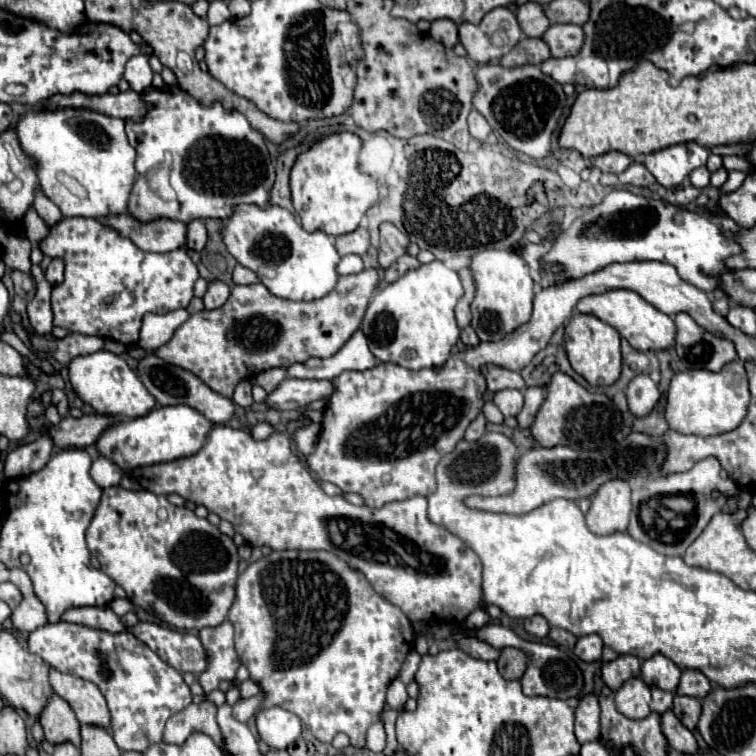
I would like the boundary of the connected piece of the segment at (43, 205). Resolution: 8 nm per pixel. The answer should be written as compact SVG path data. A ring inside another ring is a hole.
M37 190L37 194L35 194L33 206L35 206L37 214L47 222L47 226L53 226L55 222L59 222L59 220L63 218L63 214L59 212L59 208L57 208L47 196L43 196L43 192L39 192L39 190Z

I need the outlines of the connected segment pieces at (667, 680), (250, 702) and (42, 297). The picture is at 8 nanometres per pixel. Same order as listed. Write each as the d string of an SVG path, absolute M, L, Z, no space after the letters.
M655 654L653 658L645 660L641 664L641 678L645 684L661 688L661 690L669 690L675 692L677 684L679 684L679 676L681 670L675 662L671 662L669 658L665 658L663 654Z
M253 696L253 698L247 698L247 700L241 698L233 706L233 716L239 718L239 720L249 720L251 716L255 716L259 706L261 706L261 696Z
M32 265L32 275L37 283L37 294L27 304L27 318L31 328L37 334L49 334L53 328L53 312L51 312L51 286L45 280L44 272L39 265Z

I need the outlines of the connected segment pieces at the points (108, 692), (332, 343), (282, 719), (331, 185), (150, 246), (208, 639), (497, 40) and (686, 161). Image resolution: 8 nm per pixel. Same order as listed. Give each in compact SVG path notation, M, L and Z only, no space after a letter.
M61 620L57 624L47 624L47 626L33 630L29 634L27 646L29 646L31 654L39 654L51 668L97 684L97 688L103 692L103 696L107 700L107 706L111 712L111 722L113 722L111 736L121 752L129 752L129 750L145 752L149 744L161 742L167 718L173 716L175 712L183 710L187 704L191 704L191 690L183 682L181 672L177 672L175 668L165 664L151 648L147 648L147 644L139 642L131 632L109 634L109 632L99 632L93 628L83 628L79 624Z
M377 270L339 276L337 288L311 302L293 302L273 296L261 282L233 286L227 304L189 316L175 336L153 354L173 366L193 372L213 392L233 398L235 386L269 368L287 368L307 358L333 356L361 326L363 314L377 288Z
M281 706L259 710L255 724L261 740L275 750L285 750L301 736L301 720Z
M339 132L339 134L329 134L319 138L317 142L313 142L309 150L297 156L291 168L291 198L297 214L301 216L303 228L307 228L309 232L321 230L329 236L341 236L353 232L359 226L365 212L379 202L381 182L359 168L359 154L361 154L361 138L353 132Z
M103 216L101 224L113 228L119 236L129 238L139 250L145 252L169 252L185 246L185 224L173 220L155 220L149 224L137 222L133 216Z
M225 620L219 628L203 628L199 638L209 654L209 668L199 676L205 694L213 692L221 680L235 680L239 668L239 656L233 648L233 624Z
M509 8L491 10L481 24L463 22L459 26L459 40L469 58L473 58L477 64L501 58L521 40L521 36L523 32Z
M685 142L647 154L643 164L659 180L659 184L671 188L675 184L683 184L683 180L689 178L695 168L705 166L707 156L707 148L699 146L697 142Z

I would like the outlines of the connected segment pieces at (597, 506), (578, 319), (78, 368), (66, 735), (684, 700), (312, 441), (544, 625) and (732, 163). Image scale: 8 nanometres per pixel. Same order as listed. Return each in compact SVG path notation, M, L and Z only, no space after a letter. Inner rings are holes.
M625 480L603 484L591 500L587 512L587 528L597 536L625 532L631 514L631 488Z
M575 314L575 318L565 328L565 350L569 362L577 374L581 374L591 386L611 386L619 380L623 360L621 360L621 338L617 330L591 314Z
M107 350L75 356L69 362L69 380L79 398L93 406L93 410L97 410L99 414L137 418L147 414L155 406L155 398L149 396L147 388L141 384L137 374L127 366L127 362L121 356Z
M57 694L51 696L51 700L47 702L39 720L45 730L45 740L49 740L51 744L71 742L77 748L81 746L79 720L75 718L75 712L61 696L57 696Z
M675 696L673 712L689 730L695 730L701 716L701 700L695 700L691 696Z
M309 424L309 426L303 426L303 428L295 434L295 442L297 442L297 448L299 448L301 454L309 456L309 454L315 450L319 430L321 430L319 424Z
M535 614L535 616L531 616L531 618L525 620L525 630L527 630L529 634L533 634L533 636L545 638L545 636L549 634L549 622L547 622L543 616Z
M723 156L723 166L727 170L751 170L751 164L739 156Z

